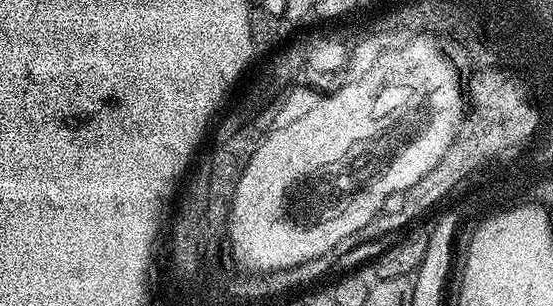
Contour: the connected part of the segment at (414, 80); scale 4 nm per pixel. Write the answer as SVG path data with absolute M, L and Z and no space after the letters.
M412 40L404 48L386 50L384 56L373 59L366 73L354 86L346 86L342 94L337 94L330 103L321 102L318 110L310 111L307 118L294 121L294 126L279 128L278 134L265 142L262 150L256 152L254 163L246 169L245 176L240 178L238 185L238 210L232 224L232 236L236 239L239 252L245 256L246 262L254 262L251 271L267 272L276 269L290 269L306 260L313 260L316 256L323 256L339 240L359 231L364 224L383 212L386 201L395 194L401 196L410 185L420 179L426 169L436 161L438 153L446 149L449 130L457 123L458 114L466 113L466 97L458 94L458 85L454 78L454 70L444 64L442 58L436 56L436 47L429 46L424 40Z

